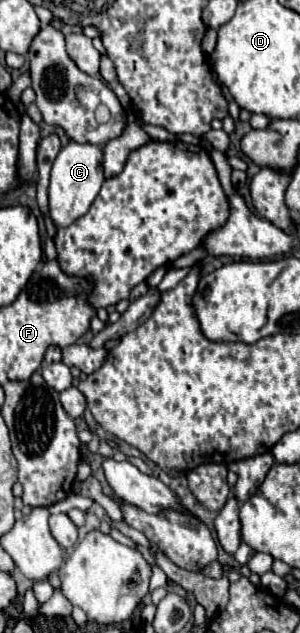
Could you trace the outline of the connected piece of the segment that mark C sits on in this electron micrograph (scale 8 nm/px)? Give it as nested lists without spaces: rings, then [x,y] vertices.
[[[70,141],[56,157],[52,171],[50,171],[50,187],[48,187],[48,201],[50,201],[50,217],[56,227],[68,227],[76,219],[80,219],[96,199],[100,187],[104,183],[102,173],[102,149],[90,143],[76,143]]]

